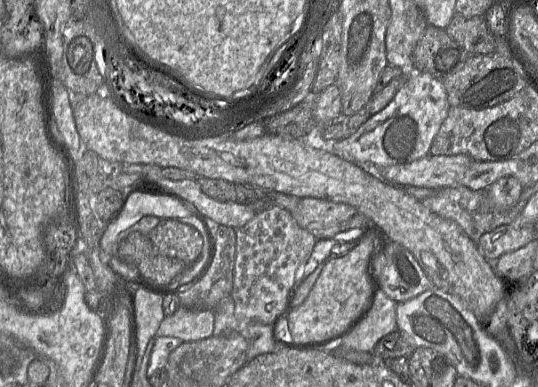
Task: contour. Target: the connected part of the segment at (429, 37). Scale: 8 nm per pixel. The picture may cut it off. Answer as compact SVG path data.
M428 25L414 48L413 62L415 71L428 72L443 79L464 63L469 56L469 53L447 33L445 28Z

